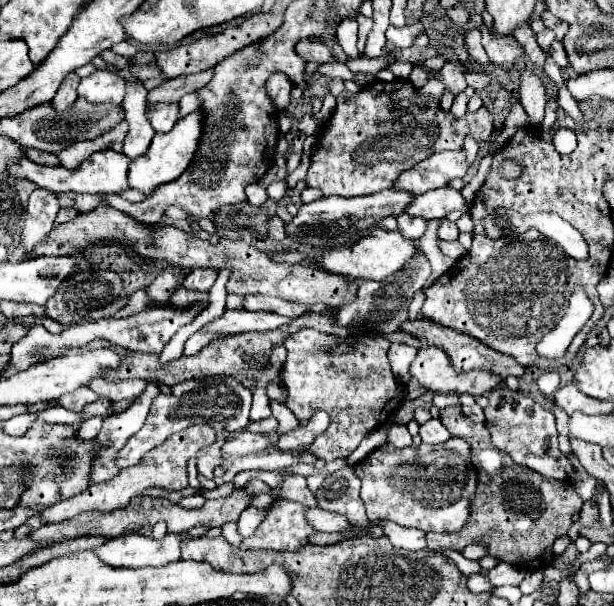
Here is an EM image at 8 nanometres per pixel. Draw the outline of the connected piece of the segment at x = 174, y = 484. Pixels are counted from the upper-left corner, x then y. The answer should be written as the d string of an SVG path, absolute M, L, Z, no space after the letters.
M194 424L182 432L166 438L158 448L152 448L150 452L146 452L146 456L142 456L136 466L120 470L118 476L112 480L90 484L90 488L86 488L86 492L72 496L70 500L52 504L50 508L46 508L42 512L42 516L46 522L62 522L62 520L70 520L82 512L94 512L94 510L112 512L112 510L124 508L130 502L130 498L142 496L142 492L150 486L158 486L158 488L166 488L166 490L182 490L188 486L188 470L186 470L188 460L194 458L200 448L212 444L214 440L216 440L216 434L210 424Z

